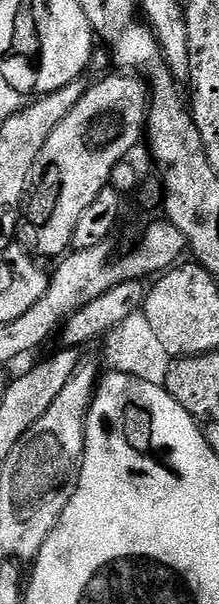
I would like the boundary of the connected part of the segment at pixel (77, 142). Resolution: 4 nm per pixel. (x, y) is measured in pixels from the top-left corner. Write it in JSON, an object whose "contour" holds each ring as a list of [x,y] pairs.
{"contour":[[[117,76],[121,77],[105,77],[82,92],[79,103],[75,103],[67,119],[63,119],[63,123],[51,131],[47,143],[43,143],[43,151],[39,151],[31,167],[21,218],[17,221],[16,240],[38,259],[57,259],[70,252],[71,235],[75,235],[79,215],[83,215],[83,210],[95,200],[95,195],[110,184],[114,167],[128,158],[125,156],[136,147],[140,137],[142,140],[143,126],[147,121],[147,89],[133,78],[136,76]]]}

